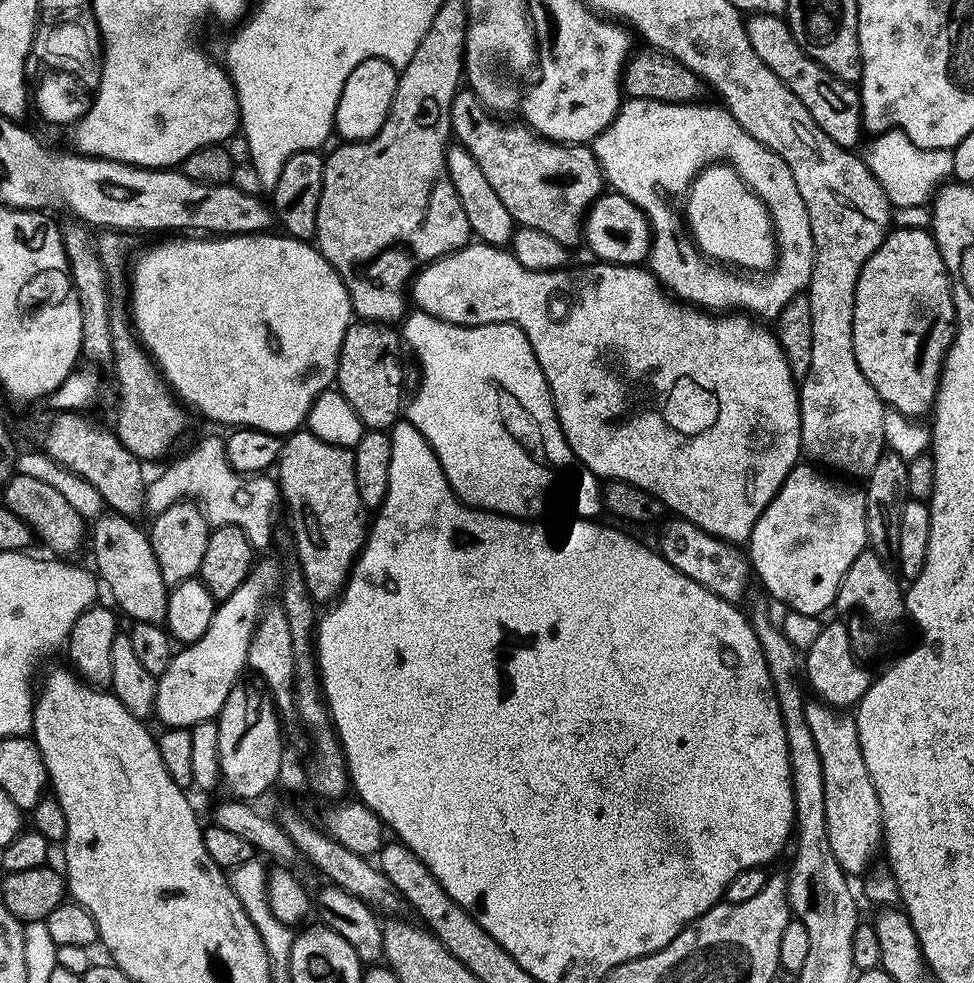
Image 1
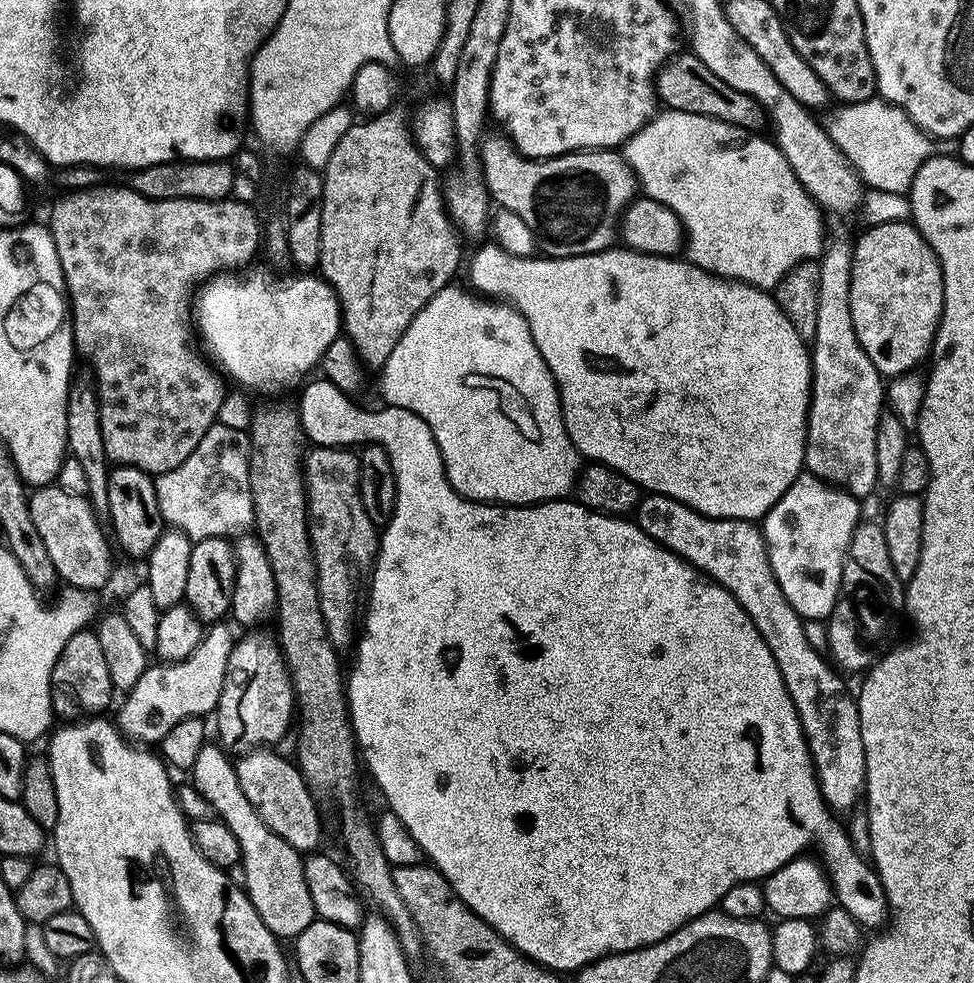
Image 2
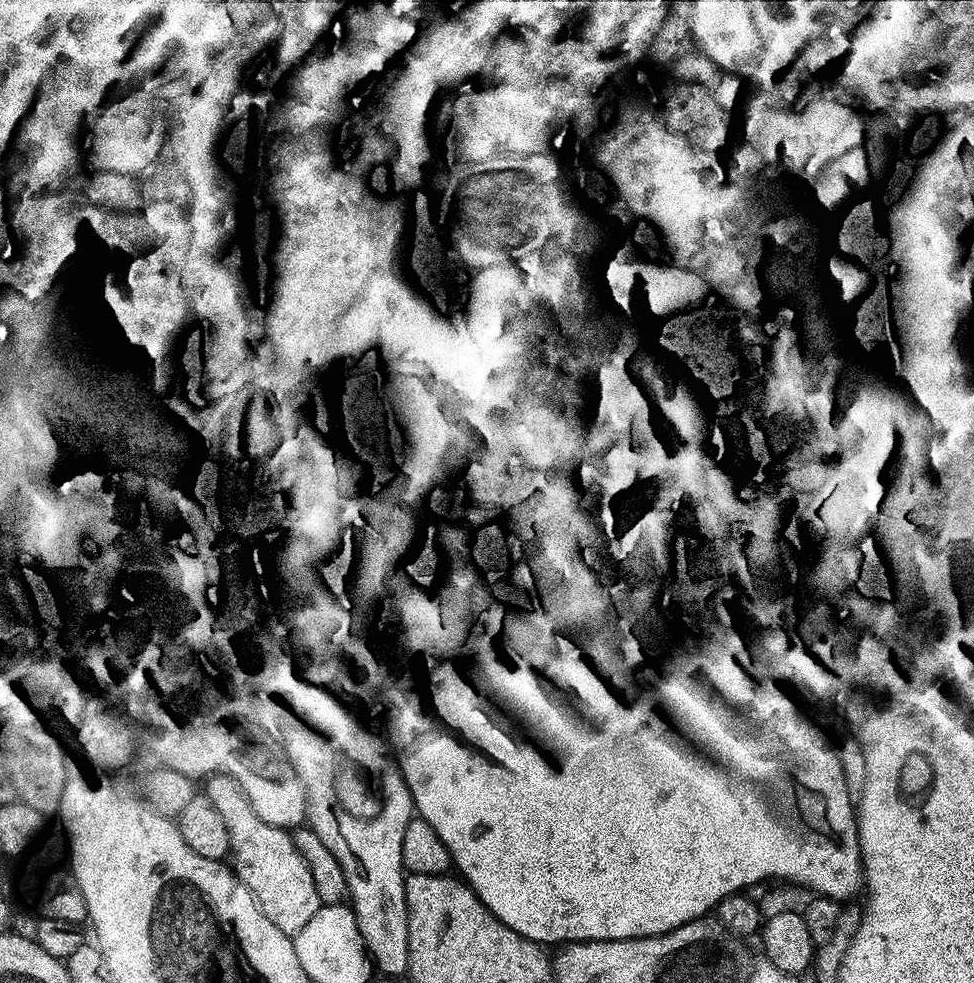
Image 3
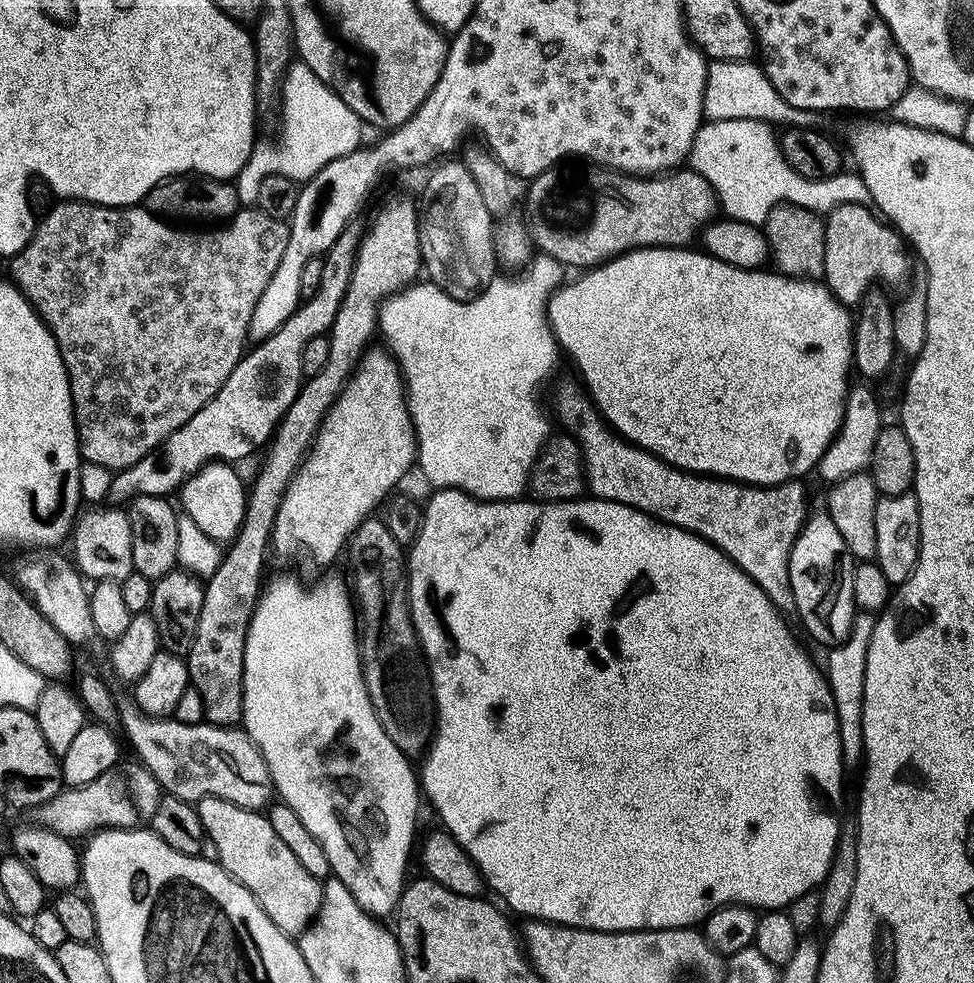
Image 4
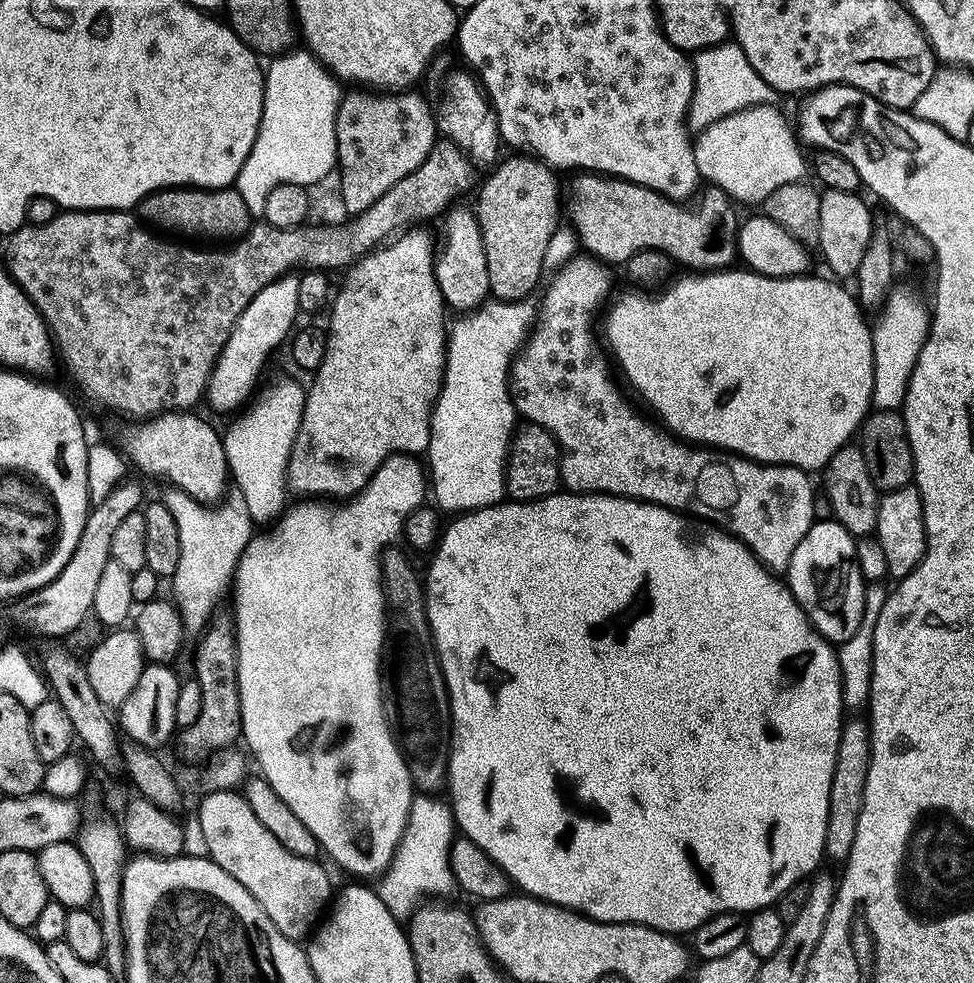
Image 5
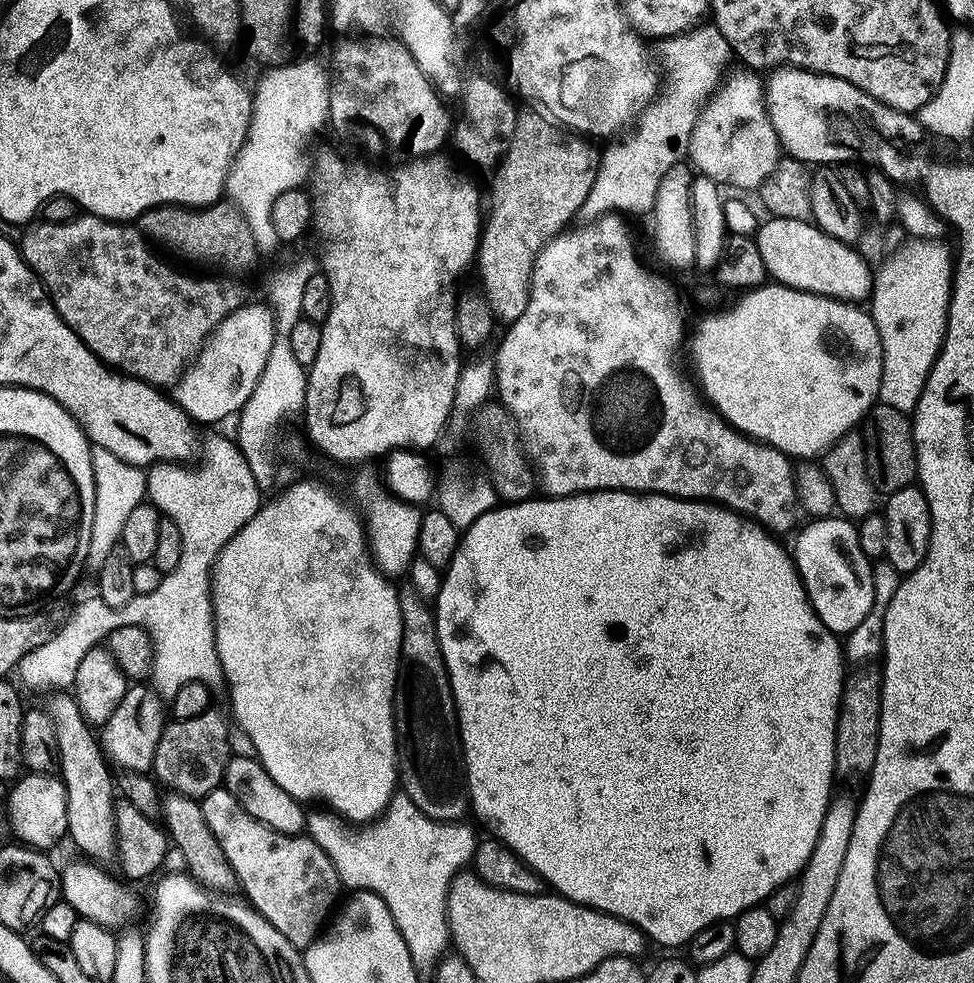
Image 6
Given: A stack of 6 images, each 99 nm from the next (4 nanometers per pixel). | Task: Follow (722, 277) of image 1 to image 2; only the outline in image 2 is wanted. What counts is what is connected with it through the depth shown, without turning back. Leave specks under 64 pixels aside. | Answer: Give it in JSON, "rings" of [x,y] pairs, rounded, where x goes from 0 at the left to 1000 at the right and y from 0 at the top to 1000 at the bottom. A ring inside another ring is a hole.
{"rings":[[[682,112],[670,118],[661,129],[656,130],[643,143],[639,151],[639,158],[648,169],[649,174],[652,175],[660,198],[664,202],[680,205],[688,214],[692,214],[692,218],[701,228],[705,263],[709,268],[716,269],[721,275],[730,277],[732,281],[742,281],[745,285],[761,285],[763,289],[772,289],[776,293],[793,295],[800,290],[803,282],[812,273],[819,271],[824,264],[838,264],[848,251],[848,239],[846,240],[847,217],[838,207],[838,202],[825,192],[823,185],[819,185],[815,173],[807,165],[807,161],[801,156],[801,152],[797,150],[796,145],[792,141],[783,142],[780,136],[775,133],[759,130],[733,120],[725,120],[721,116]]]}

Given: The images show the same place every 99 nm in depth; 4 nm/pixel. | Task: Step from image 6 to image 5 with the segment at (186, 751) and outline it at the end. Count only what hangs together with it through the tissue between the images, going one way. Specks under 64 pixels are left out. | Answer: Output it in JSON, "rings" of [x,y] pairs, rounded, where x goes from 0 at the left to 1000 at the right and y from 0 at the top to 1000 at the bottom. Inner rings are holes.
{"rings":[[[237,622],[218,624],[209,642],[204,644],[201,668],[197,671],[199,690],[207,701],[207,723],[195,739],[184,742],[181,761],[189,773],[208,775],[229,761],[237,761],[247,752],[248,718],[244,706],[244,673],[242,672],[242,636]]]}

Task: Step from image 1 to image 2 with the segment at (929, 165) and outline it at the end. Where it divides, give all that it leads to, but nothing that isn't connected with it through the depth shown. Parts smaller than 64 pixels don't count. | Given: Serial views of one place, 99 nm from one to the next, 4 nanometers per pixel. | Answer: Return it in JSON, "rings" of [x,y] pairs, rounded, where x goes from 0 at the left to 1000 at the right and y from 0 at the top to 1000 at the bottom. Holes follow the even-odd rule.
{"rings":[[[901,98],[885,104],[866,107],[851,122],[848,122],[848,129],[850,138],[860,149],[872,167],[882,176],[884,184],[896,194],[931,196],[935,192],[941,173],[955,160],[962,158],[966,154],[965,150],[967,150],[962,141],[946,133],[928,115],[918,110],[916,106],[905,102]]]}

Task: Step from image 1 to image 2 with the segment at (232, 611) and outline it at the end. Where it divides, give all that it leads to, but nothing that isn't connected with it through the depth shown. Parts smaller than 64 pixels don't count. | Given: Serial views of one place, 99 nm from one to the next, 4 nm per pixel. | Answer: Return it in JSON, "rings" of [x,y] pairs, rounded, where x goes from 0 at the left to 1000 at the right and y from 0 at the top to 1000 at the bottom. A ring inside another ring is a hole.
{"rings":[[[223,633],[210,642],[208,651],[190,671],[156,673],[126,709],[118,736],[130,752],[148,759],[160,759],[191,730],[206,730],[221,725],[228,706],[228,690],[232,690],[232,673],[240,654],[233,634]]]}

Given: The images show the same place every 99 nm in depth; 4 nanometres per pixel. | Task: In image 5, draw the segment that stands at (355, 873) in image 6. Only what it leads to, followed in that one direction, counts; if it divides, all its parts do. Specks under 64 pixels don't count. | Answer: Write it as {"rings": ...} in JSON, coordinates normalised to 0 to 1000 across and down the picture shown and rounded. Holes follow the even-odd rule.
{"rings":[[[427,808],[424,809],[419,838],[415,842],[413,852],[402,870],[402,876],[398,879],[398,884],[389,892],[388,909],[392,918],[400,926],[400,930],[407,936],[418,937],[423,929],[436,919],[440,914],[460,914],[468,903],[468,894],[462,881],[462,865],[464,857],[470,849],[468,832],[464,829],[464,824],[459,813],[451,814],[453,811],[448,808]]]}

